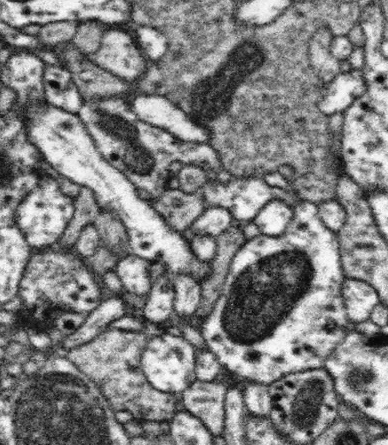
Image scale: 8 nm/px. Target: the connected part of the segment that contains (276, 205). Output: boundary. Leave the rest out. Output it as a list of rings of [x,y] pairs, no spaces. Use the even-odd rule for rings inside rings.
[[[272,200],[252,220],[261,234],[280,236],[294,216],[293,208],[282,200]]]

